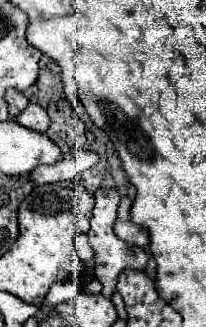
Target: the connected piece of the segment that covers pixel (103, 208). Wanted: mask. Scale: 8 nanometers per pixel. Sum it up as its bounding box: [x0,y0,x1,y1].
[87,187,147,297]

